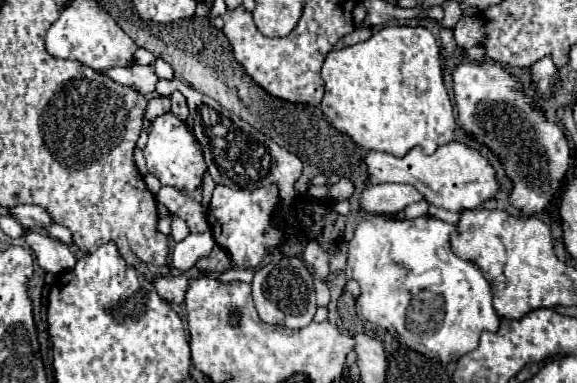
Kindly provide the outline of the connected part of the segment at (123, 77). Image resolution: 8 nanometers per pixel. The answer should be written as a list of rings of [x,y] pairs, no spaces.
[[[132,64],[126,68],[110,68],[106,72],[114,82],[120,82],[124,86],[132,86],[136,88],[140,94],[150,94],[156,88],[158,76],[154,72],[154,66],[140,66],[140,64]]]

